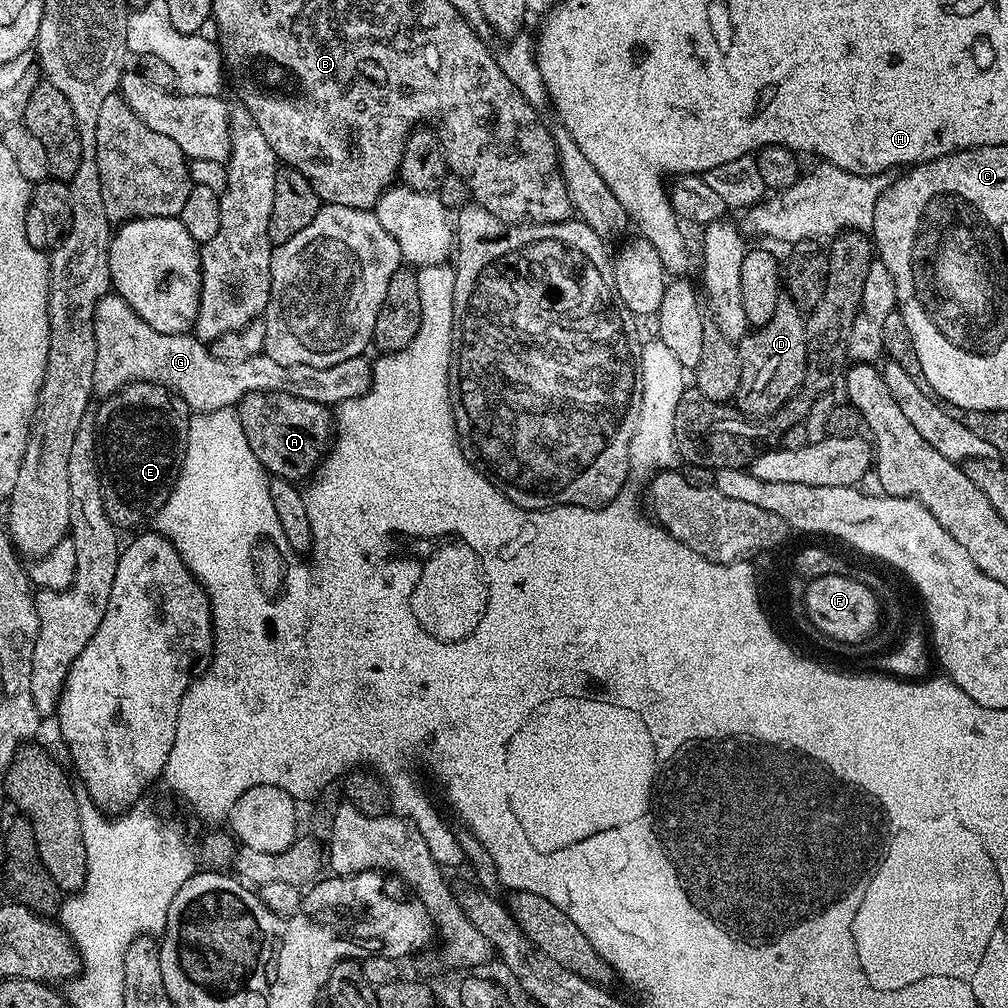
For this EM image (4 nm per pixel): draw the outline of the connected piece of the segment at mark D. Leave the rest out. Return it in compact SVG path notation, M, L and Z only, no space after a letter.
M780 294L764 323L739 341L742 378L734 404L746 415L770 418L795 392L801 391L808 365L804 322L800 307L787 294Z

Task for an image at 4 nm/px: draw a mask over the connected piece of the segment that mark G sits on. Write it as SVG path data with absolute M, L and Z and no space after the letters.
M115 294L103 296L98 301L92 325L99 340L96 384L101 391L107 392L132 377L144 376L151 383L164 380L184 392L200 413L232 408L248 392L285 392L298 398L310 398L310 402L335 406L366 394L372 384L372 364L364 356L346 358L346 362L325 368L282 366L274 362L274 358L263 354L242 362L216 360L205 341L183 332L162 334L154 330L145 320L138 318L138 314L134 314L121 296Z

